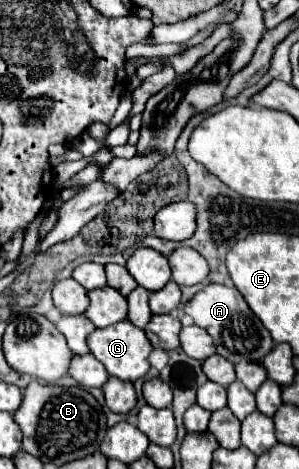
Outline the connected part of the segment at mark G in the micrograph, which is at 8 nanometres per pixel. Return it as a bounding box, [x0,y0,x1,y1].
[87,320,153,382]

